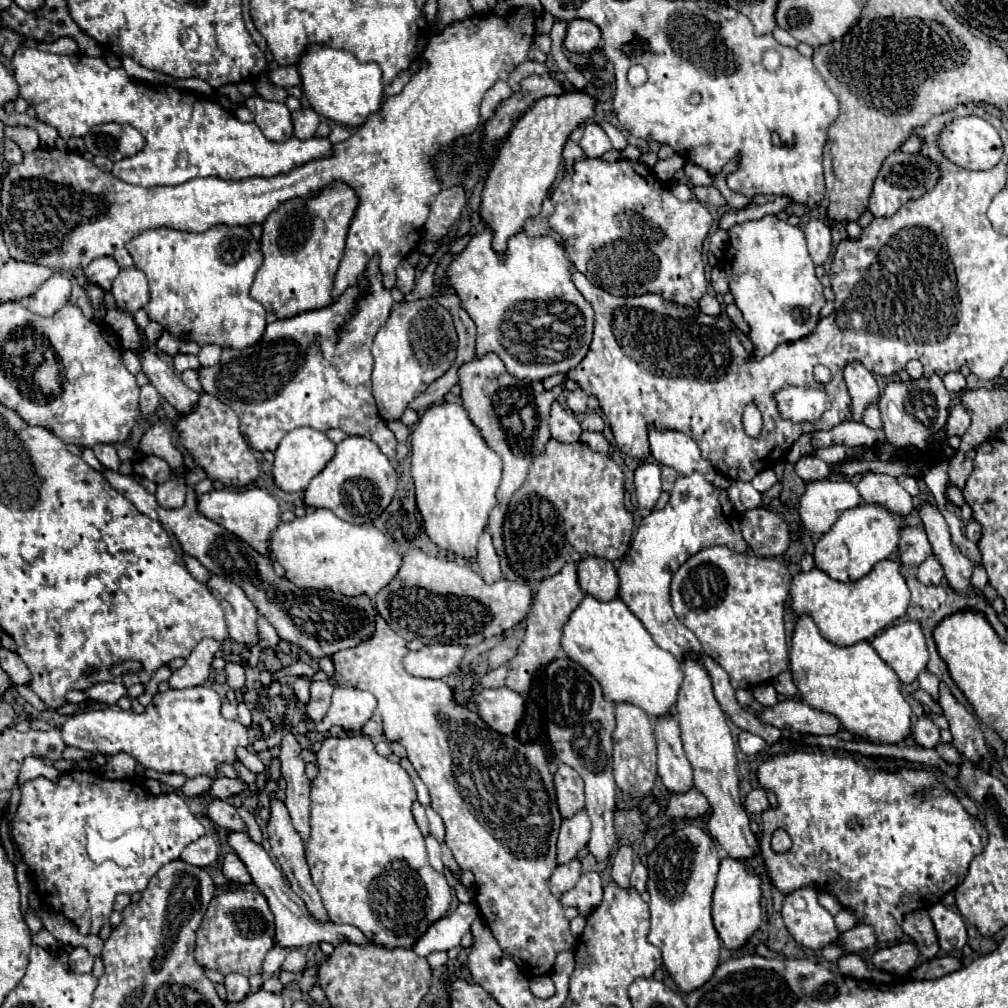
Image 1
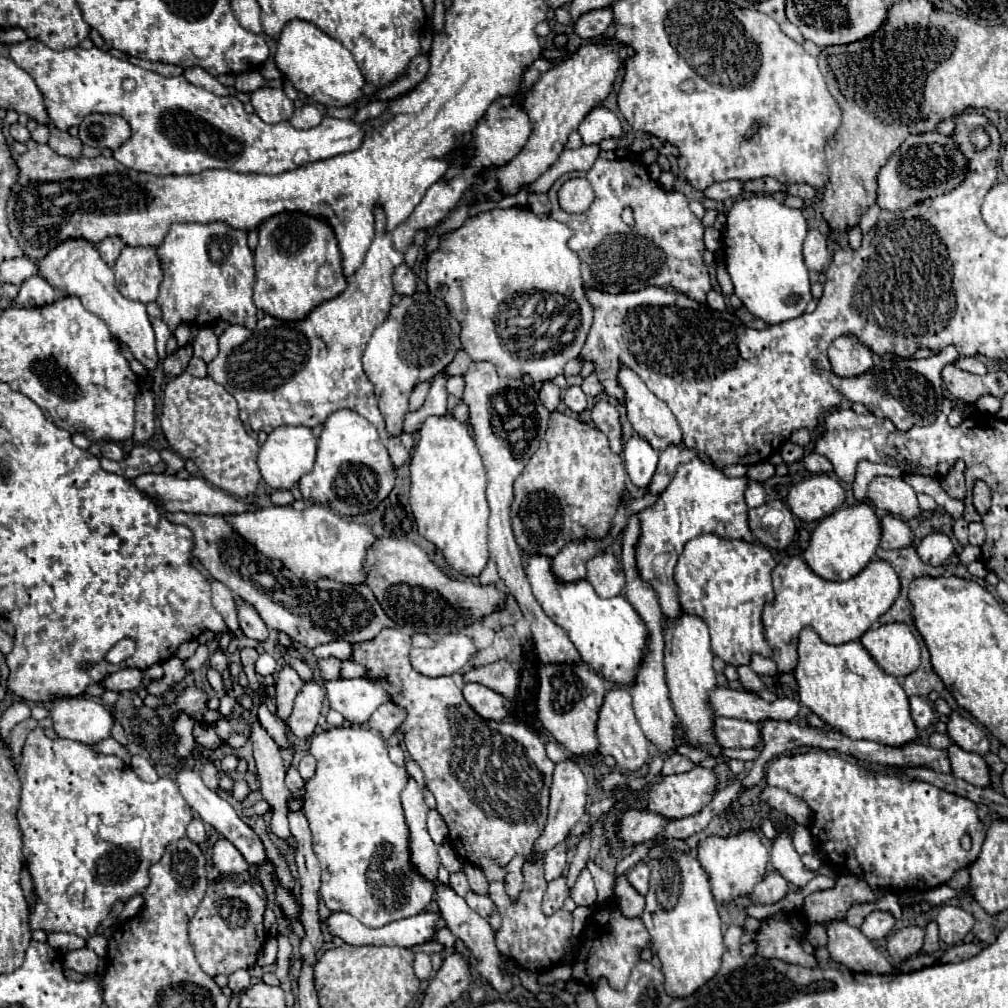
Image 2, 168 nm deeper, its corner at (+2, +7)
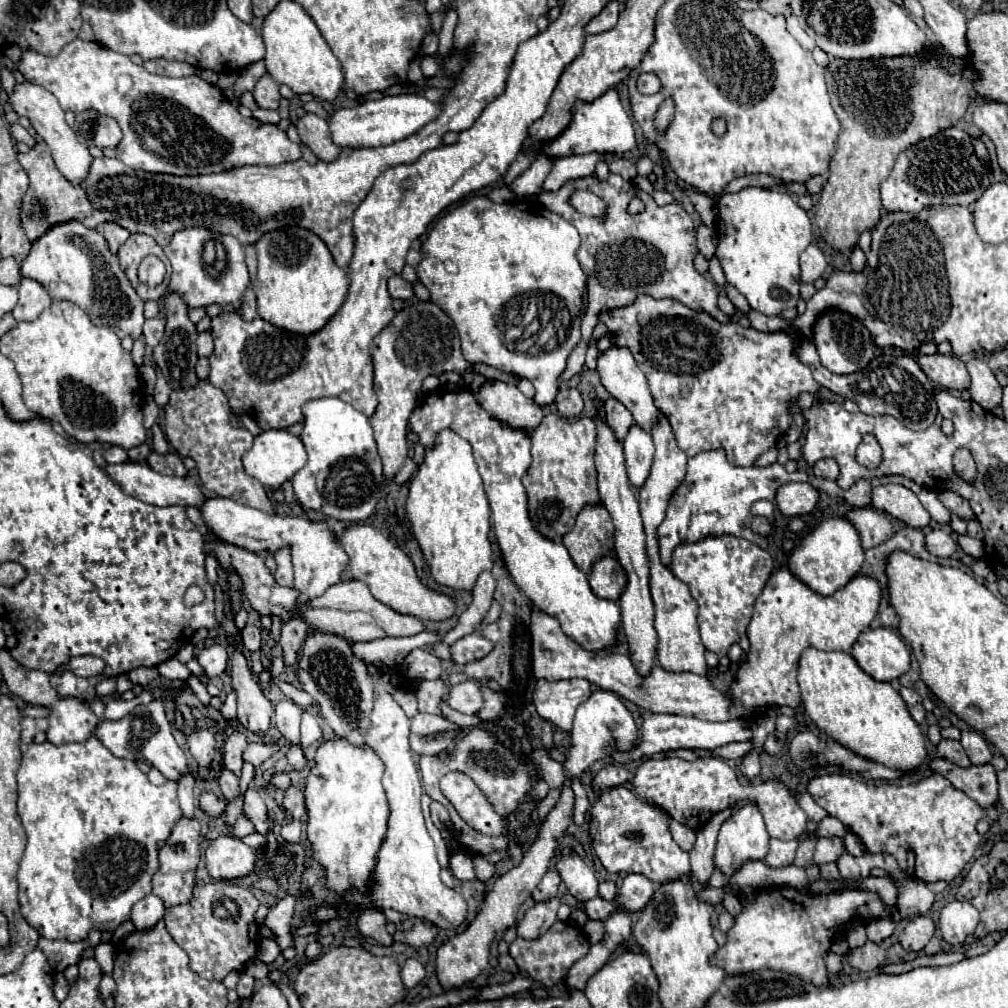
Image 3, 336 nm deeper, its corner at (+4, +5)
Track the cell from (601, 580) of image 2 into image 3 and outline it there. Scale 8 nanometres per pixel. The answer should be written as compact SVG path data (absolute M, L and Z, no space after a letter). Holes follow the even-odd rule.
M602 557L588 575L592 591L602 599L618 601L626 587L626 571L612 557Z

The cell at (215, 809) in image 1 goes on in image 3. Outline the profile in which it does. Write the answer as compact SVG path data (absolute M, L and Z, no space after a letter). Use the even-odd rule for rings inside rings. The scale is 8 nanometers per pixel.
M194 729L188 735L188 747L200 767L210 767L210 763L214 759L214 751L216 751L216 739L210 731Z

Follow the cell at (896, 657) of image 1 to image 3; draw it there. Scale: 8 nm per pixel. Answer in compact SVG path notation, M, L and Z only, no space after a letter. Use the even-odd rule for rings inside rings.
M866 629L852 645L850 655L876 681L892 681L910 669L910 651L892 629Z

